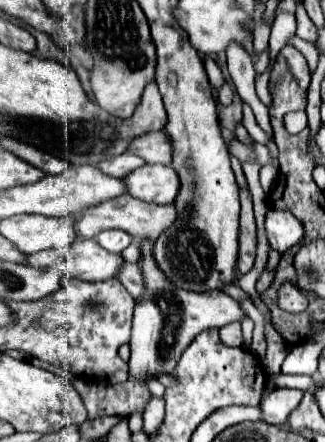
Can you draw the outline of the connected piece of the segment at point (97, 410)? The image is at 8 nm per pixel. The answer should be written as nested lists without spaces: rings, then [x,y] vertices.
[[[34,359],[32,363],[36,367],[48,369],[52,373],[60,375],[62,379],[70,381],[78,389],[78,393],[88,409],[88,419],[96,419],[96,417],[104,417],[104,415],[130,417],[132,413],[144,413],[144,409],[152,397],[144,383],[138,383],[132,379],[118,383],[118,385],[86,383],[82,377],[74,377],[74,375],[66,373],[66,369],[58,369],[50,363],[44,363],[38,359]]]

